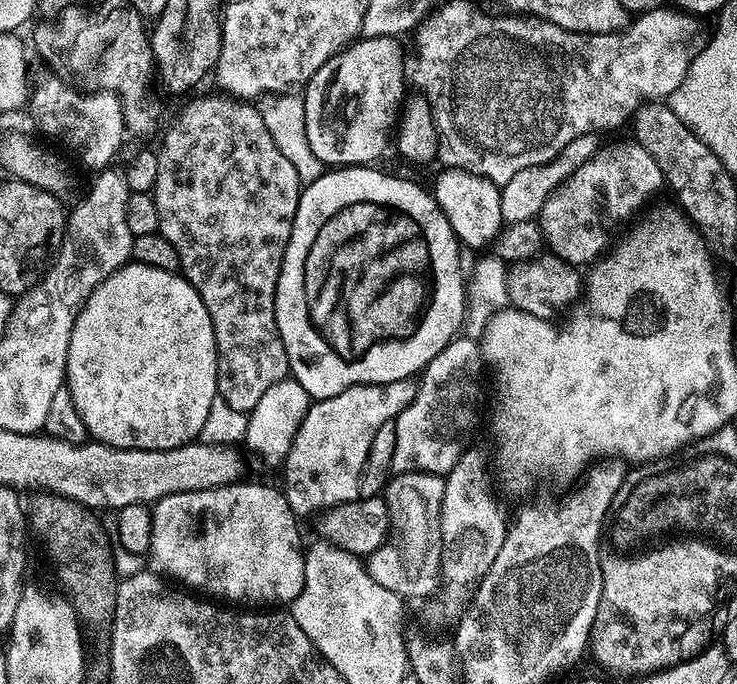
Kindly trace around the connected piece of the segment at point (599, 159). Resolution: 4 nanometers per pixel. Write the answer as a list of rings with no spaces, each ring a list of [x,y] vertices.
[[[628,140],[597,149],[585,164],[574,170],[574,174],[570,174],[570,178],[563,180],[546,198],[538,223],[547,249],[559,260],[573,266],[588,266],[599,260],[609,247],[608,231],[612,224],[630,215],[635,208],[642,207],[644,200],[651,198],[652,192],[665,187],[658,162],[650,158],[641,144]]]

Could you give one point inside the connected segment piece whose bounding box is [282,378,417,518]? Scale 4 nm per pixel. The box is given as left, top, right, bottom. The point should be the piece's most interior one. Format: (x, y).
(323, 465)

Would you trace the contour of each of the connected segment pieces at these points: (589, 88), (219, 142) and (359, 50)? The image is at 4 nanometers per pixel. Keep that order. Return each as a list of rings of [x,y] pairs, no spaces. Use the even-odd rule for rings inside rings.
[[[445,3],[415,29],[416,53],[410,56],[411,83],[413,80],[420,87],[417,89],[428,99],[434,116],[440,143],[436,151],[439,163],[442,162],[444,168],[461,168],[470,174],[478,174],[502,186],[510,182],[518,170],[553,160],[563,148],[574,142],[574,138],[600,134],[603,128],[618,127],[633,115],[641,101],[663,101],[678,88],[690,63],[690,51],[684,39],[696,20],[695,15],[672,6],[661,6],[639,13],[622,32],[590,34],[562,30],[562,26],[554,26],[554,22],[539,20],[536,16],[513,14],[508,19],[506,102],[506,94],[494,90],[494,78],[488,80],[488,76],[480,72],[480,82],[476,84],[474,70],[456,66],[454,54],[462,54],[464,42],[472,40],[474,15],[469,7],[456,5],[451,8]],[[616,44],[624,44],[624,56],[616,56]]]
[[[227,94],[220,96],[200,96],[192,100],[172,120],[172,125],[164,132],[160,140],[160,148],[156,152],[158,158],[158,178],[154,182],[151,194],[154,198],[154,206],[158,206],[158,222],[160,223],[160,235],[178,250],[180,259],[179,271],[184,279],[189,280],[198,290],[198,298],[206,306],[210,314],[210,322],[214,326],[214,338],[216,339],[216,395],[231,406],[234,410],[245,414],[254,410],[254,406],[261,401],[262,394],[269,390],[270,386],[289,375],[288,359],[286,358],[286,346],[278,334],[278,322],[276,321],[276,287],[280,277],[280,267],[286,254],[286,246],[290,242],[290,234],[294,226],[294,214],[298,210],[302,183],[294,164],[284,157],[278,146],[274,144],[270,131],[263,122],[263,116],[255,103],[245,102],[239,98],[233,98]]]
[[[395,36],[357,39],[306,82],[302,92],[306,140],[325,166],[368,166],[390,148],[390,133],[406,99],[406,52],[404,56],[400,43]]]

